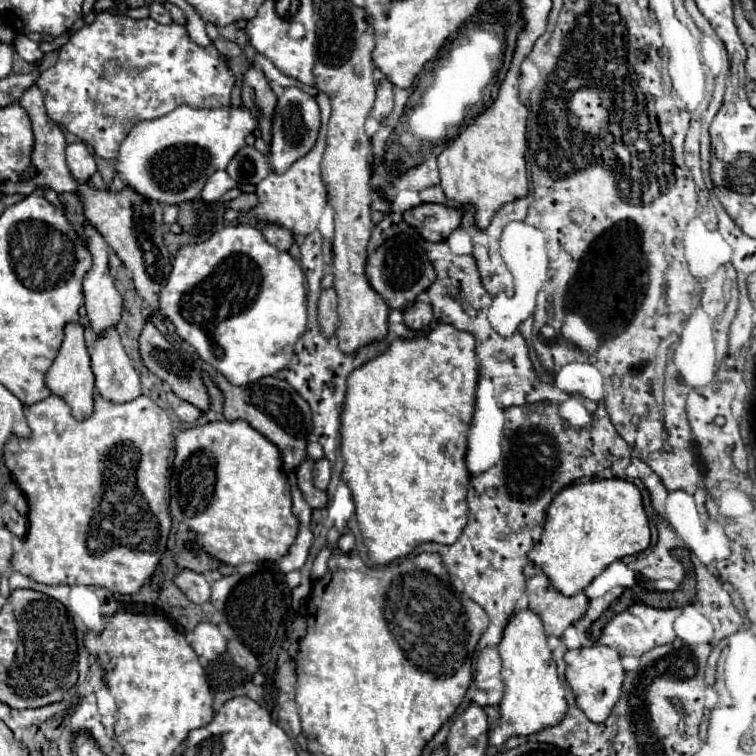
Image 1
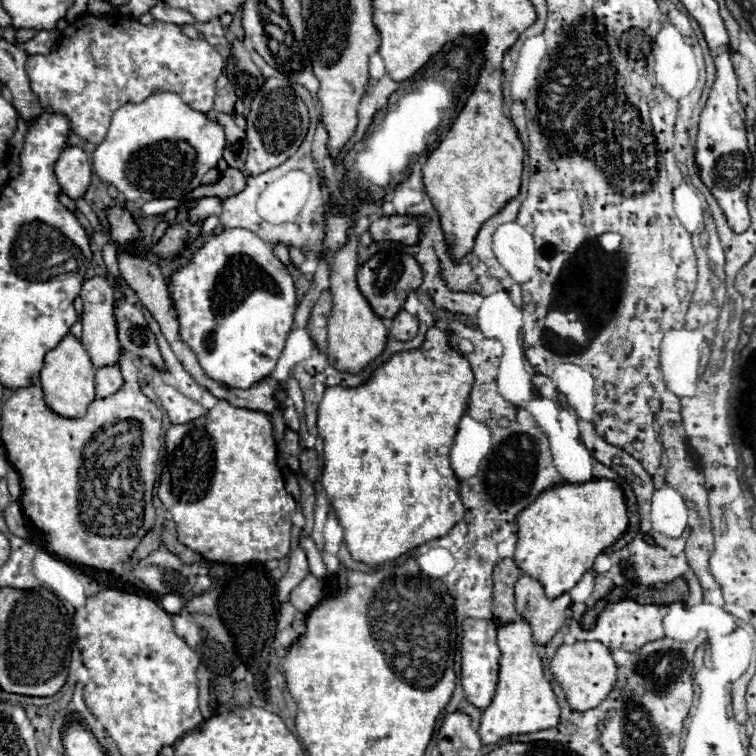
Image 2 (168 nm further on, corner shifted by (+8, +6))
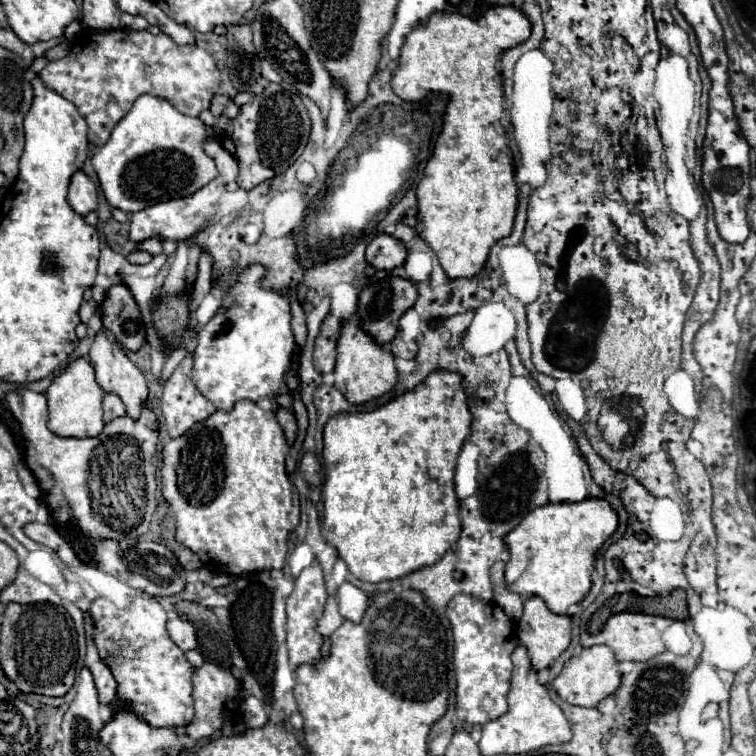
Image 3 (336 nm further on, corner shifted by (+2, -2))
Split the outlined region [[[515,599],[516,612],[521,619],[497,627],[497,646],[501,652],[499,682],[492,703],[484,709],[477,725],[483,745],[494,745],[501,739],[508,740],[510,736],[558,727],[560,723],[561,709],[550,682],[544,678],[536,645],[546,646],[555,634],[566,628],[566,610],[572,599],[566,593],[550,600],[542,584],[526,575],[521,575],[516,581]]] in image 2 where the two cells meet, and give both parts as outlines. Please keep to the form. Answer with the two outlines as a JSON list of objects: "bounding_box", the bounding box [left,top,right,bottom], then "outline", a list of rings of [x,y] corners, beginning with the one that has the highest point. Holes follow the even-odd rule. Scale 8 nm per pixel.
[{"bounding_box":[515,575,572,646],"outline":[[[521,575],[515,584],[515,599],[516,612],[518,612],[521,619],[524,619],[529,624],[534,644],[546,646],[555,637],[555,634],[566,628],[564,624],[566,622],[566,610],[572,604],[569,593],[550,600],[550,598],[547,598],[544,588],[538,580],[530,578],[530,576]]]},{"bounding_box":[477,619,561,745],"outline":[[[524,619],[497,627],[499,659],[499,682],[492,703],[484,709],[477,725],[483,745],[498,743],[510,736],[530,734],[558,727],[561,709],[550,682],[544,678],[542,660],[532,639],[532,631]]]}]

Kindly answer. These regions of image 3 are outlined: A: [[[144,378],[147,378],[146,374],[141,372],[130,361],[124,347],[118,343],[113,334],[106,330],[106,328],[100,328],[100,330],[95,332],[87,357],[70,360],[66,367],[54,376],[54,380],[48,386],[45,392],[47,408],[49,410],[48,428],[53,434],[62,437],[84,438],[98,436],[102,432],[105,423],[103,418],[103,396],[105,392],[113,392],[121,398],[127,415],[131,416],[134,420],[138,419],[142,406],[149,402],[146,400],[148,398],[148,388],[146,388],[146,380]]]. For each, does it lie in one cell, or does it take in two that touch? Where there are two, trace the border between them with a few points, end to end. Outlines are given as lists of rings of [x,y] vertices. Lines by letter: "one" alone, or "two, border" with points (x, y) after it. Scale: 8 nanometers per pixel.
A: two, border (87, 357), (94, 370), (95, 381), (105, 391)

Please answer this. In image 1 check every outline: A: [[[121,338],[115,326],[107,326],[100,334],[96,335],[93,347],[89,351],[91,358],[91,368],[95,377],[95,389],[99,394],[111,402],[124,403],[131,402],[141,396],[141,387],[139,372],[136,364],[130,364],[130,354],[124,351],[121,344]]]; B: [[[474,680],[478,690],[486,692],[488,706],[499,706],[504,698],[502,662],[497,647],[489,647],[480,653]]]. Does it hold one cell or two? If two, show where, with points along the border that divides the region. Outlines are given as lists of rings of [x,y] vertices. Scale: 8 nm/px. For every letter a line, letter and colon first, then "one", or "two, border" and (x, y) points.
A: one
B: one

